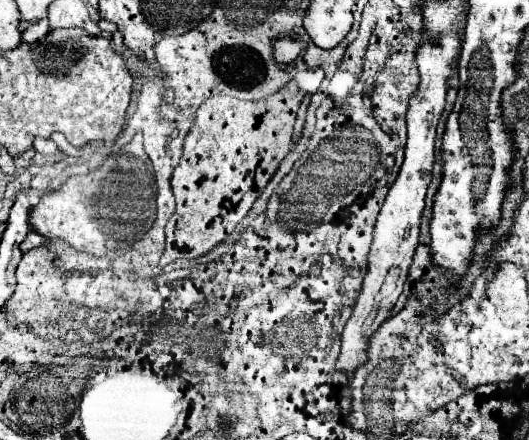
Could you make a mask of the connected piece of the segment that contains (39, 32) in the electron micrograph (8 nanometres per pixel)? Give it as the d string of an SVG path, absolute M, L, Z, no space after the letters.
M45 17L45 19L29 25L29 27L21 33L21 41L25 41L25 43L35 43L35 41L43 39L47 33L49 33L49 23L47 23L47 17Z

